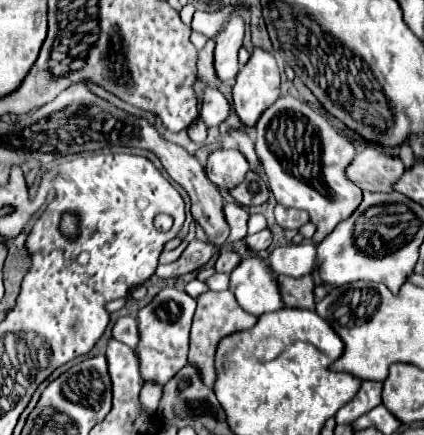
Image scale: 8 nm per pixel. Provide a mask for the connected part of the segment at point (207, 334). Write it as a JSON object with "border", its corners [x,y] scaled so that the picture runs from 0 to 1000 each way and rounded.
{"border":[[[531,667],[531,671],[483,671],[479,680],[465,685],[465,713],[460,713],[460,726],[455,726],[455,749],[450,749],[450,800],[443,809],[443,832],[465,837],[465,846],[479,851],[479,874],[493,892],[502,892],[507,883],[507,805],[512,805],[512,791],[526,772],[540,772],[550,763],[568,763],[568,759],[587,759],[592,749],[601,749],[606,740],[606,726],[578,717],[550,671]]]}

